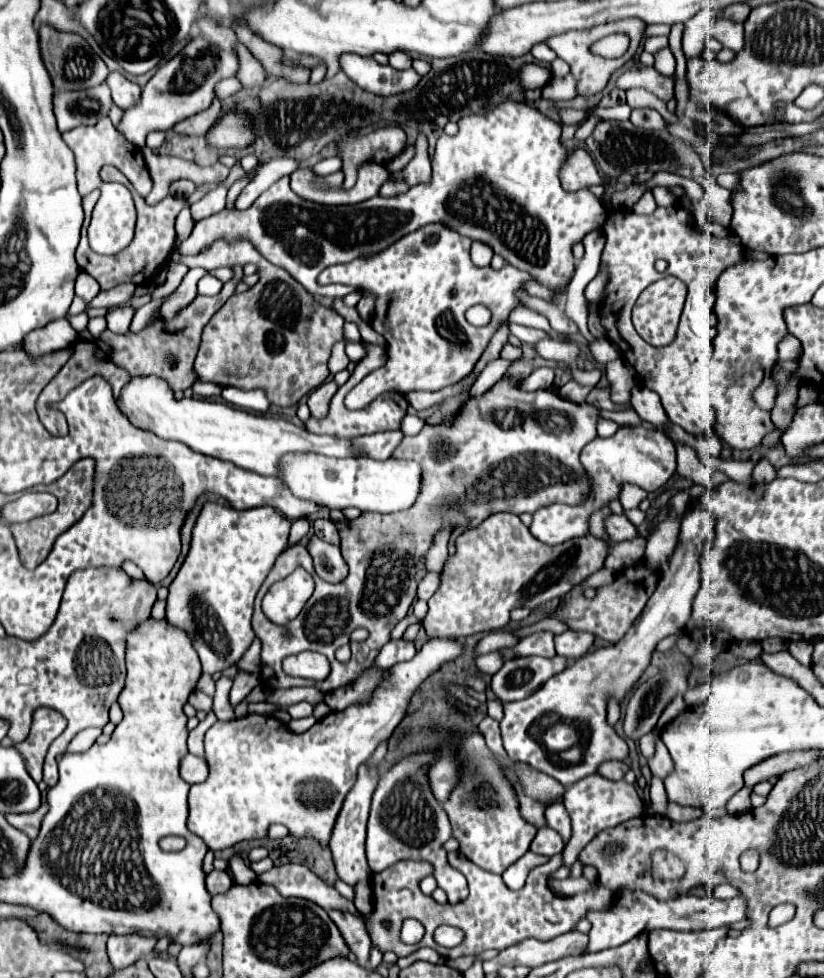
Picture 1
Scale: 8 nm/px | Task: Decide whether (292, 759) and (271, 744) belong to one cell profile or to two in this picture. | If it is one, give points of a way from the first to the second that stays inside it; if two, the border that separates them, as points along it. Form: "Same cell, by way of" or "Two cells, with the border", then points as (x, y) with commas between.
Same cell, by way of (282, 752)

